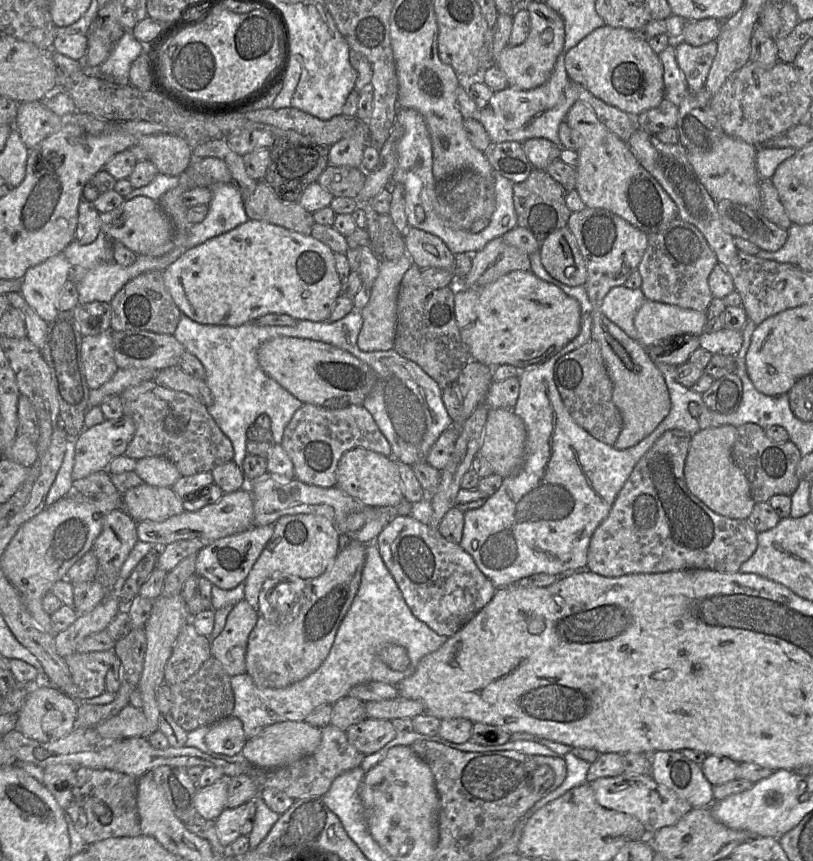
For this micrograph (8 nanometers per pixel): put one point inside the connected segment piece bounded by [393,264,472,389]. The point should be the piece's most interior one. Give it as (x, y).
(427, 333)

